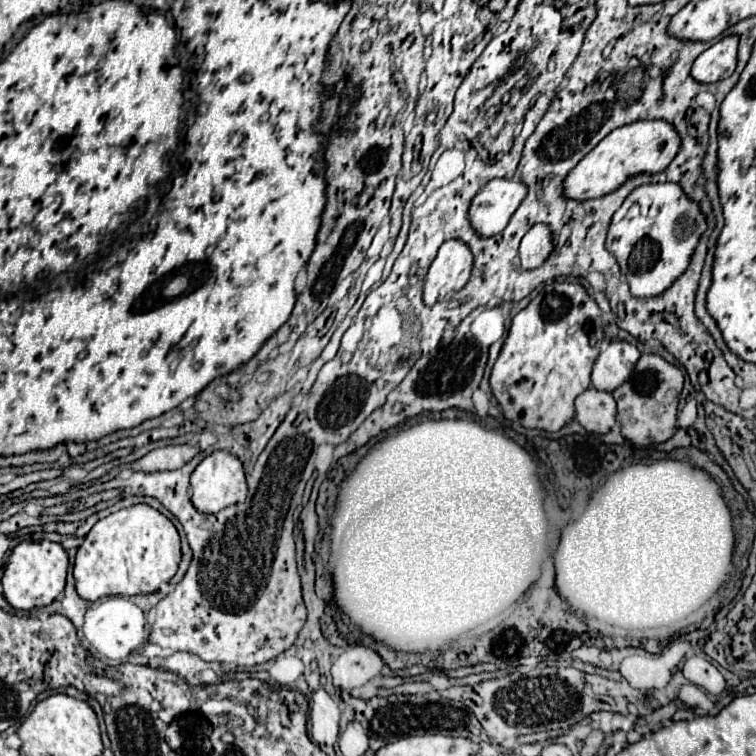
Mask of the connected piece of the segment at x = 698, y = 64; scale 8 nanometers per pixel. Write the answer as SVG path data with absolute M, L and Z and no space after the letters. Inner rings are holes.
M734 35L724 37L698 55L698 59L692 65L690 75L698 83L720 81L734 73L736 61L738 61L736 57L738 57L738 37L734 37Z

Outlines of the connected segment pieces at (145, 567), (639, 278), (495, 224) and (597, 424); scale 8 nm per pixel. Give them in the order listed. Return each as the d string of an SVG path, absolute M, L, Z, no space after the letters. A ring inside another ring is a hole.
M138 503L100 519L84 543L78 547L74 561L76 591L86 601L108 595L146 595L168 583L180 563L180 537L174 523L152 509Z
M648 183L636 187L614 213L608 227L606 249L620 263L630 293L634 297L654 297L666 291L666 287L686 271L690 255L704 231L704 215L678 183Z
M492 179L472 199L468 221L480 237L492 237L500 233L522 199L526 197L526 185L518 179Z
M586 389L576 399L576 419L590 433L608 433L616 423L616 403L612 393Z

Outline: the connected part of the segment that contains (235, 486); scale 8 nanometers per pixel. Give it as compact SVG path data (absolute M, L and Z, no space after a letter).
M214 451L210 453L192 473L190 477L190 489L192 489L192 505L206 515L218 513L226 509L228 505L242 503L248 495L248 485L244 477L244 469L238 457L230 455L228 451Z

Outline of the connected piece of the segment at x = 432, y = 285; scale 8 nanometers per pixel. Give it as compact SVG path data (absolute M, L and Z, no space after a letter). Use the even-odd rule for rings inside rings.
M456 239L446 241L424 277L424 303L434 305L452 291L460 291L472 271L472 255L464 243Z

